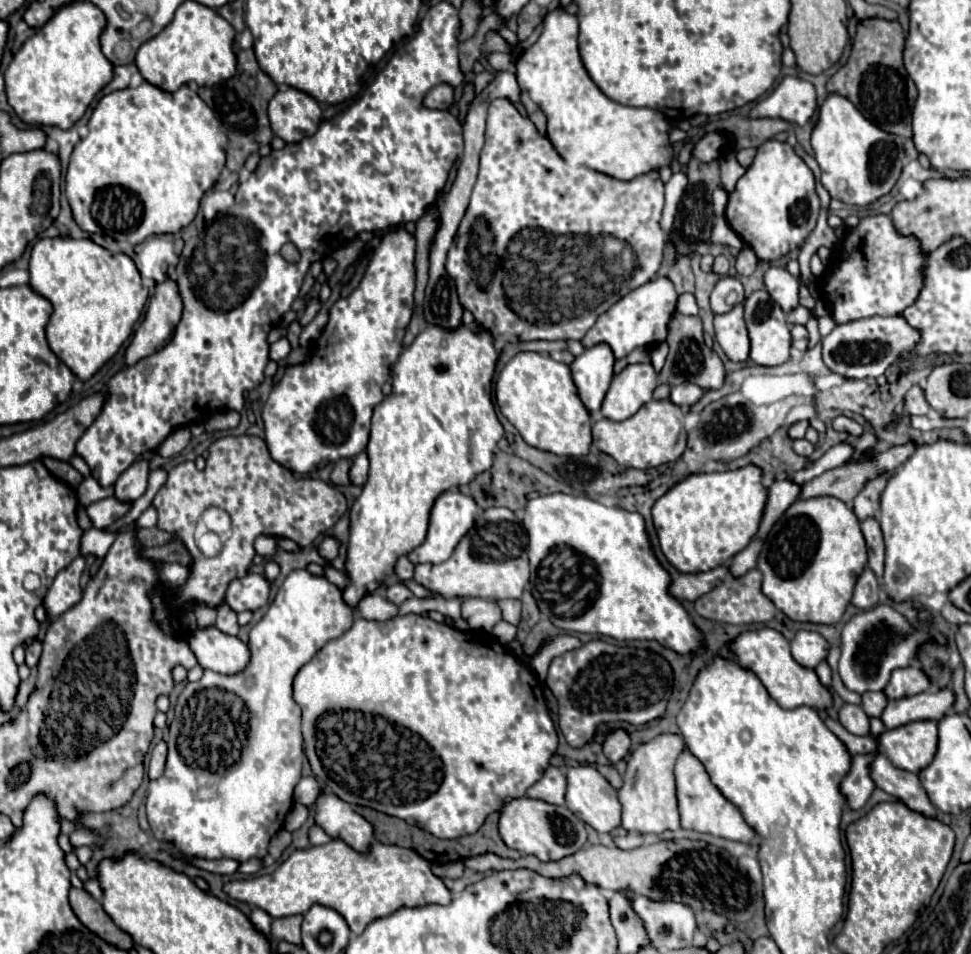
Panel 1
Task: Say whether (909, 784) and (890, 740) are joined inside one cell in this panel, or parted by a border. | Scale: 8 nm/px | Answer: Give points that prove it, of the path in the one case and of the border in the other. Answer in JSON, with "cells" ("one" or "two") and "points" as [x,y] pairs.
{"cells":"two","points":[[878,748],[881,748],[886,753],[886,756],[897,769],[904,769],[905,771],[918,774]]}

